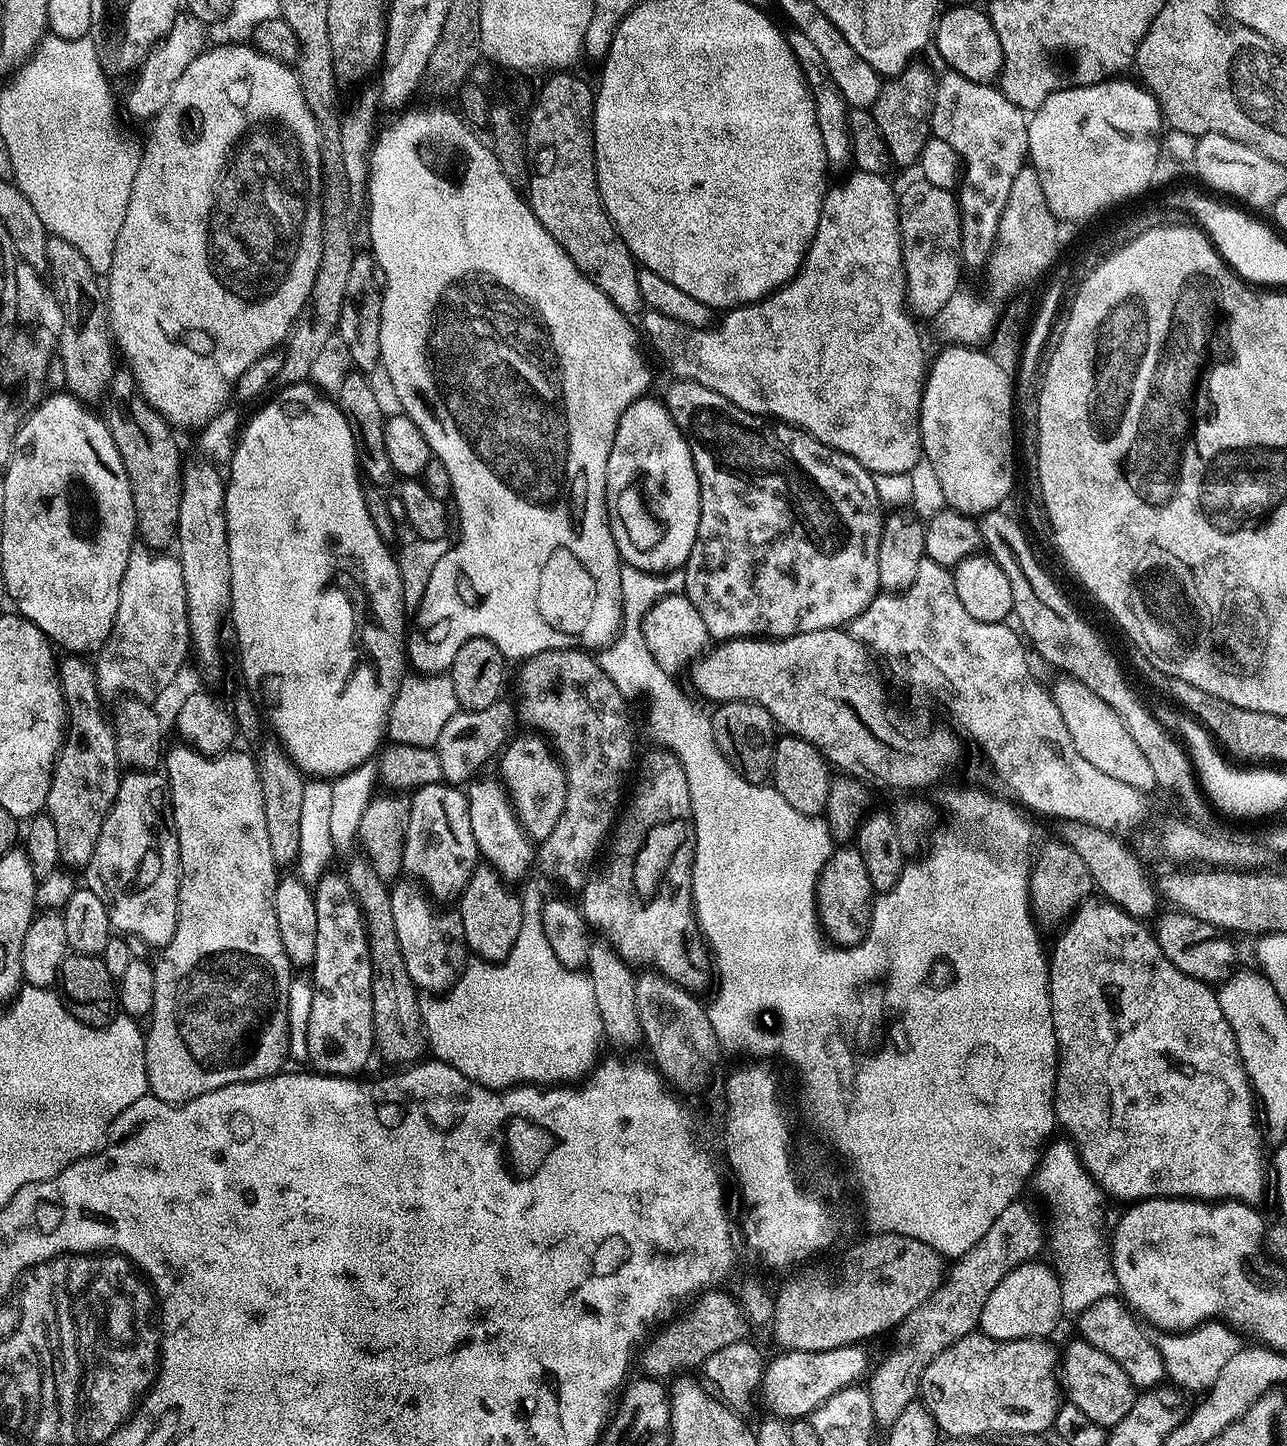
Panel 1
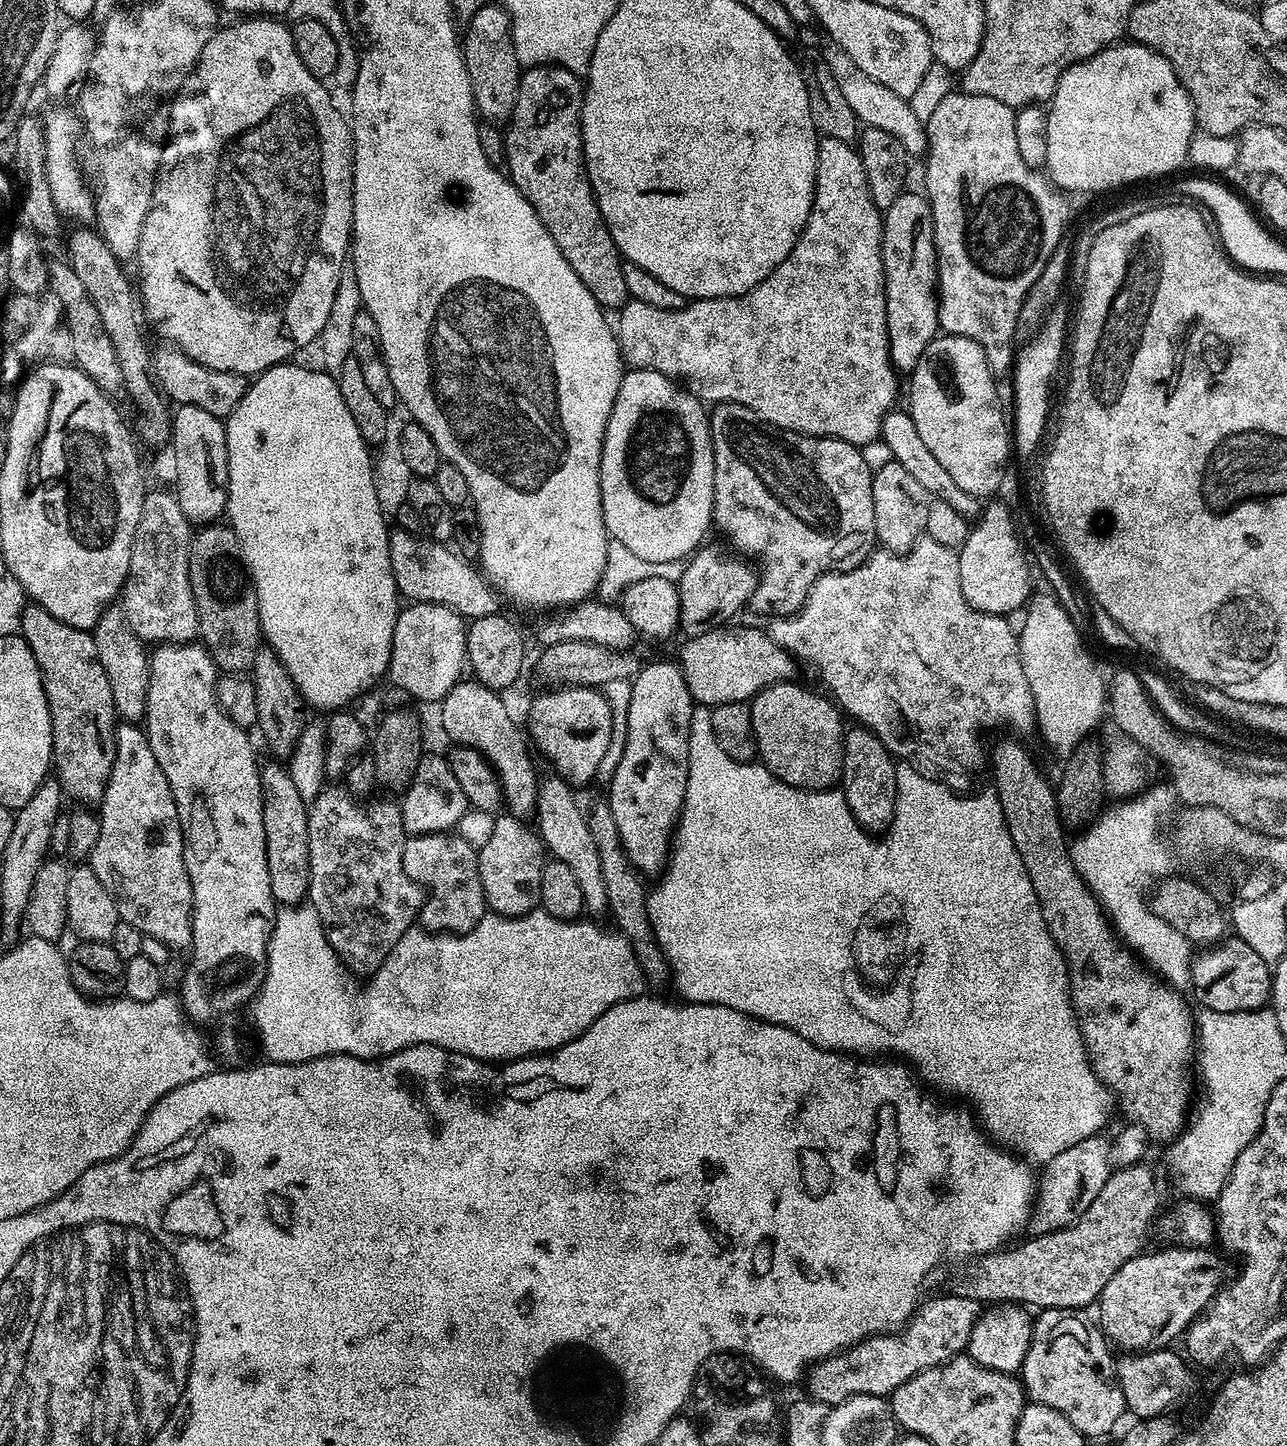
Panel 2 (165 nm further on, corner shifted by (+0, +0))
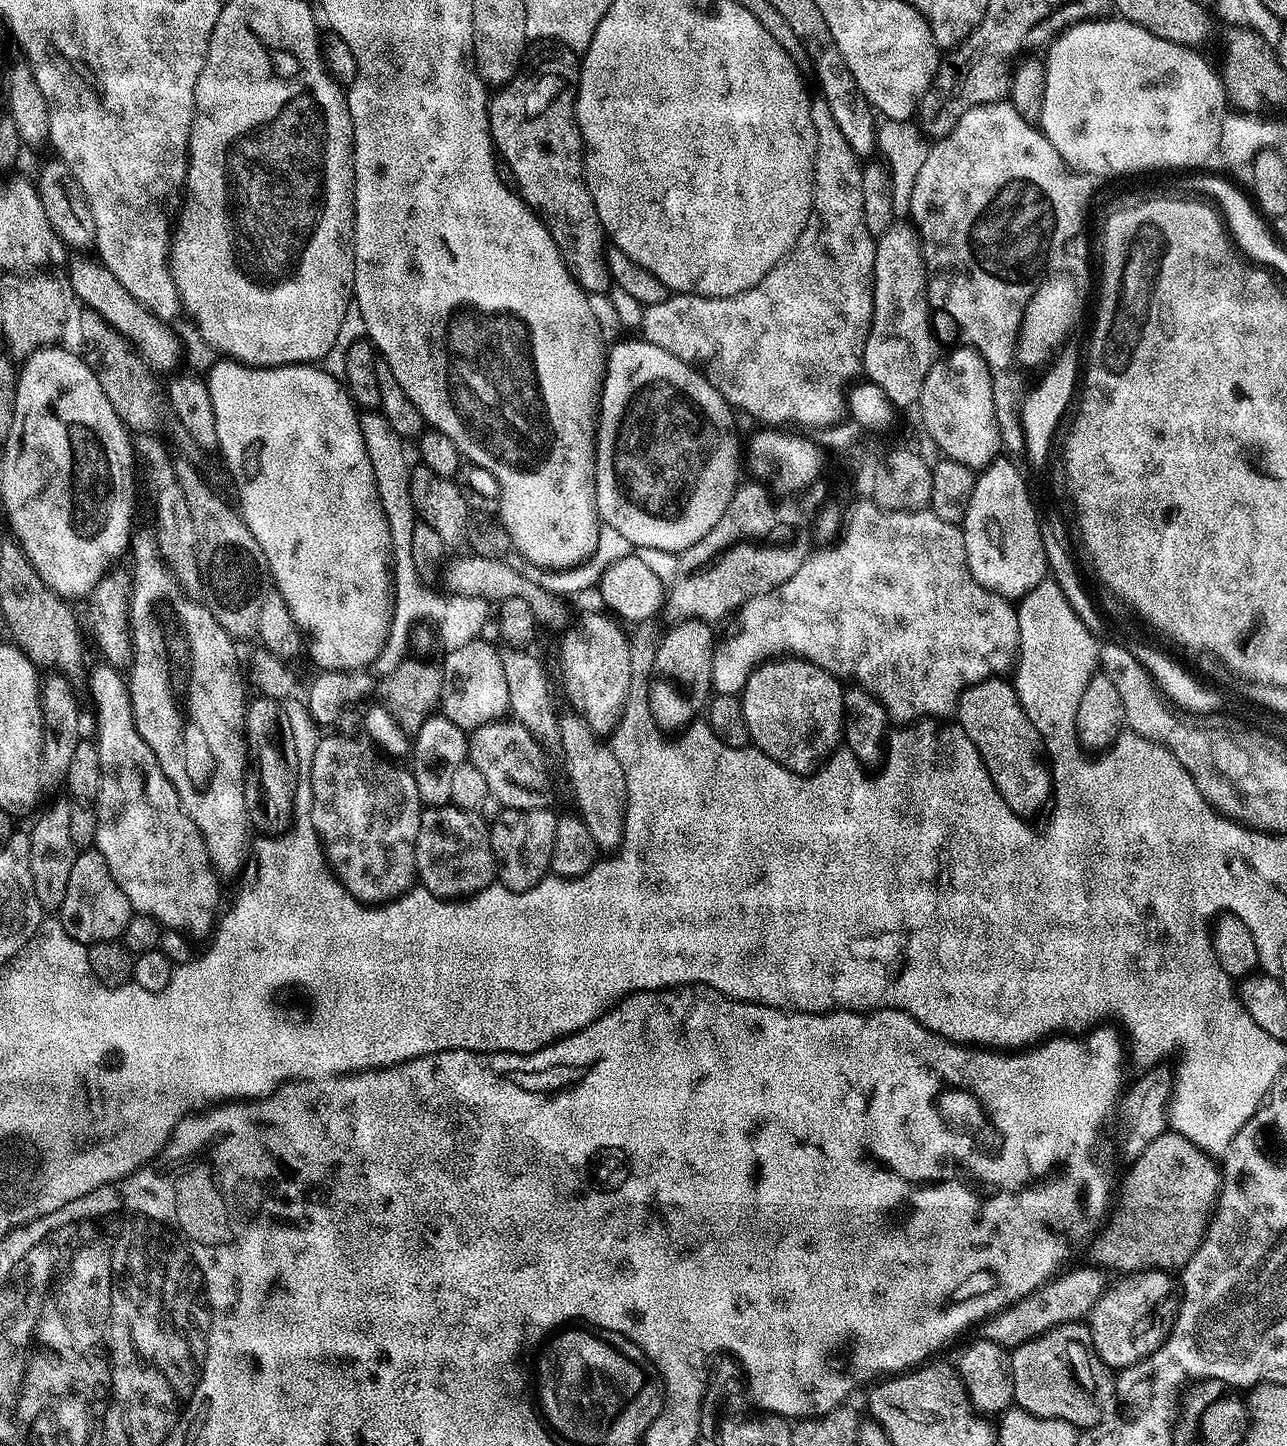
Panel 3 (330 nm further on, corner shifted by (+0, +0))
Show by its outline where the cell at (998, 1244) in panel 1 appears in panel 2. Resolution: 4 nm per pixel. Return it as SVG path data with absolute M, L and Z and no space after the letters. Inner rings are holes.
M1097 1134L1070 1146L1070 1150L1062 1150L1062 1154L1050 1158L1048 1163L1043 1165L1041 1172L1044 1173L1038 1176L1034 1203L1030 1208L1030 1228L1033 1228L1031 1230L1033 1233L1057 1232L1059 1228L1070 1226L1084 1213L1086 1206L1090 1206L1090 1202L1094 1202L1094 1198L1098 1198L1102 1186L1114 1171L1112 1145L1113 1141L1109 1137L1107 1140L1104 1134Z

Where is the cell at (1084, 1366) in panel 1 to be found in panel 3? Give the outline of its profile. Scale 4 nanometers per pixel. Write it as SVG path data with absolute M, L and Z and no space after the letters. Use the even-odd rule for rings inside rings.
M1087 1323L1063 1324L1051 1328L1046 1334L1011 1349L1010 1379L1015 1407L1042 1418L1058 1418L1070 1422L1077 1430L1087 1430L1105 1415L1104 1403L1114 1392L1113 1373L1098 1358L1092 1345L1092 1335Z

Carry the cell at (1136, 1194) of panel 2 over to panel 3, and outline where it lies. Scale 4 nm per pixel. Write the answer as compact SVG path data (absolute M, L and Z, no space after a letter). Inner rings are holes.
M1167 1130L1160 1137L1151 1142L1146 1150L1142 1150L1142 1154L1138 1154L1136 1160L1131 1161L1127 1165L1128 1173L1124 1176L1124 1181L1119 1181L1118 1191L1114 1196L1114 1203L1110 1208L1110 1215L1107 1217L1106 1223L1101 1227L1100 1231L1093 1235L1090 1241L1090 1249L1092 1248L1091 1263L1101 1270L1109 1270L1120 1272L1118 1274L1131 1274L1134 1272L1147 1272L1149 1270L1159 1270L1169 1274L1182 1270L1190 1262L1190 1258L1194 1258L1194 1254L1198 1250L1198 1246L1204 1241L1204 1235L1208 1229L1208 1223L1212 1220L1212 1213L1216 1211L1216 1199L1220 1196L1220 1181L1222 1179L1222 1168L1219 1163L1208 1153L1203 1152L1198 1146L1194 1146L1194 1142L1190 1142L1190 1138L1182 1138L1182 1134Z

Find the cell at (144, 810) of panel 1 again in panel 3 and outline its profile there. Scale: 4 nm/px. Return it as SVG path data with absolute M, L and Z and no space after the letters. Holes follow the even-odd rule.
M99 662L87 669L86 681L88 680L88 692L92 695L92 704L96 707L96 736L94 735L94 743L98 750L98 762L102 770L102 790L98 790L94 807L96 809L96 843L95 851L98 851L106 858L106 864L110 866L110 874L114 878L114 882L118 882L118 890L122 890L122 894L126 894L126 898L130 902L133 913L141 916L149 916L154 918L165 929L175 929L180 933L187 934L189 937L204 936L207 937L213 931L214 925L218 920L218 911L216 907L220 904L220 884L221 877L216 875L212 869L210 862L210 854L206 850L206 842L202 838L202 834L198 830L198 826L194 826L192 819L186 814L186 810L182 810L182 802L178 798L178 794L174 790L174 786L170 782L170 778L166 778L166 774L162 774L162 766L158 766L158 758L154 758L154 750L150 750L150 746L146 746L146 742L142 738L142 734L138 734L138 726L134 718L134 710L132 709L132 699L130 698L130 690L125 673L121 669L116 668L113 664L107 662Z

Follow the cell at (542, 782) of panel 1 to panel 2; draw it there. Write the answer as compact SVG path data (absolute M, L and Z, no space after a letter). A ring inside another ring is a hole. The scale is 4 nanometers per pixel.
M556 686L544 690L528 708L526 732L535 751L548 756L555 775L573 786L595 778L612 744L612 708L600 692L596 686Z

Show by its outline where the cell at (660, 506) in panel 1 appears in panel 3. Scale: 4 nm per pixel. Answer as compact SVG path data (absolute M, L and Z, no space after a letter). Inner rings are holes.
M620 340L606 352L604 379L600 385L598 397L598 415L594 420L594 467L592 470L592 486L596 501L597 517L607 527L618 530L622 538L630 538L630 542L638 546L650 546L654 550L666 550L677 554L685 548L694 546L698 538L705 536L720 516L727 510L731 496L737 489L740 464L742 468L742 440L736 437L736 420L734 409L710 381L704 377L699 368L682 362L682 358L674 358L670 350L662 350L662 346L654 346L649 340Z

